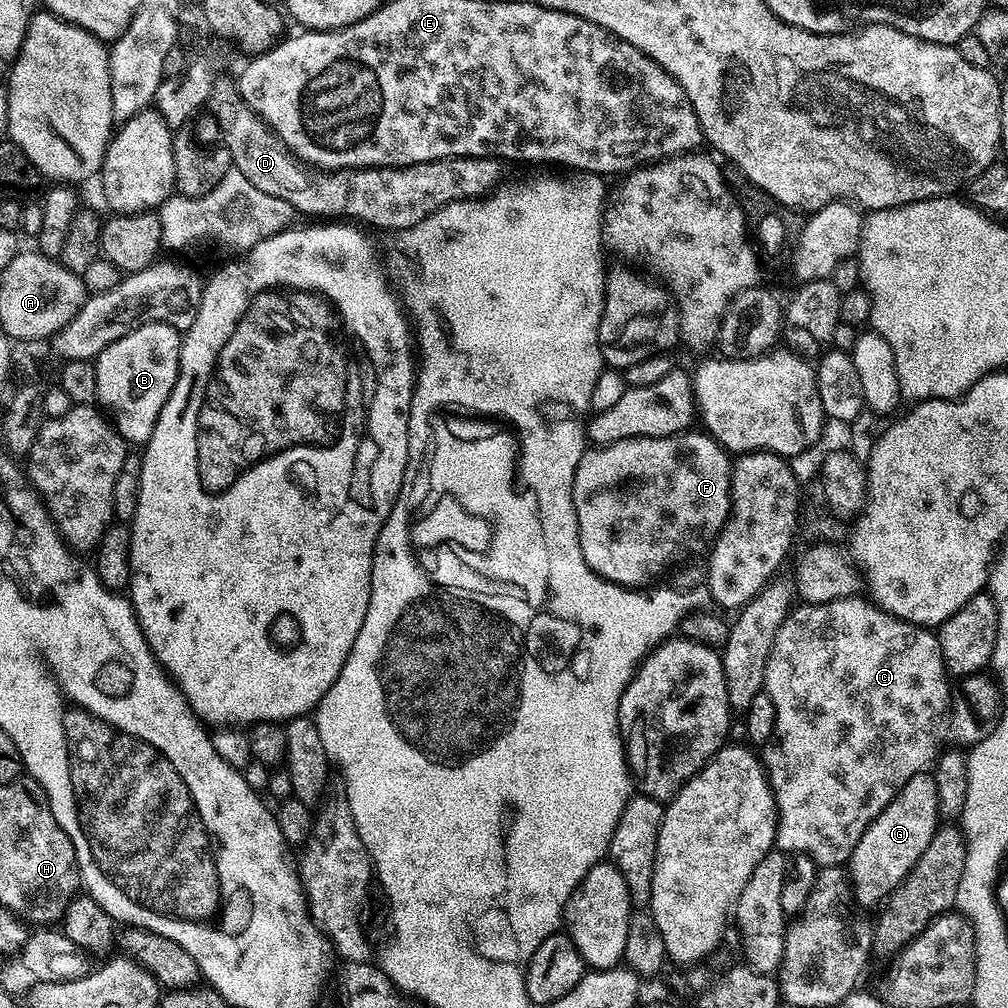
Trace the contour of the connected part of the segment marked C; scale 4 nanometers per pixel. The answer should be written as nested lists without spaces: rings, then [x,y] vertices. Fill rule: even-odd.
[[[852,595],[846,597],[844,600],[830,601],[825,604],[808,604],[804,602],[799,606],[793,607],[792,611],[788,613],[786,622],[782,622],[782,626],[778,630],[778,638],[770,650],[770,658],[766,662],[766,674],[764,675],[764,691],[770,694],[770,698],[774,702],[774,710],[776,711],[774,734],[762,748],[762,763],[765,772],[768,774],[768,784],[772,787],[772,796],[776,799],[775,847],[785,854],[809,856],[820,868],[847,865],[854,854],[854,846],[858,846],[858,840],[862,838],[862,834],[870,826],[870,822],[874,818],[878,818],[878,814],[882,814],[882,810],[886,810],[886,806],[901,792],[906,786],[906,782],[910,782],[910,778],[914,778],[914,774],[918,774],[919,772],[933,767],[934,761],[942,748],[942,745],[940,745],[940,728],[942,732],[952,703],[953,685],[950,683],[950,673],[942,658],[942,646],[940,645],[939,635],[937,635],[935,631],[929,630],[927,627],[918,624],[907,624],[905,620],[900,620],[897,616],[891,616],[889,612],[884,612],[881,608],[877,608],[875,604],[869,602],[867,599],[864,599],[865,601],[860,599],[861,597],[859,595]]]

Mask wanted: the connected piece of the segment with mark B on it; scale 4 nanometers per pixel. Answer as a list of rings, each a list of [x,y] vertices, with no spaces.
[[[143,324],[138,330],[123,336],[118,342],[106,346],[94,363],[98,370],[98,394],[96,399],[99,407],[110,417],[111,423],[122,439],[129,445],[147,445],[154,434],[154,426],[166,406],[168,396],[174,390],[176,379],[180,373],[181,333],[169,324]]]

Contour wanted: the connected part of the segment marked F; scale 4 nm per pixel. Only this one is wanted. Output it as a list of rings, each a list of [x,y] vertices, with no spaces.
[[[692,431],[653,440],[639,436],[585,451],[574,474],[572,501],[578,518],[582,558],[605,580],[633,590],[643,589],[648,586],[644,584],[658,579],[667,568],[675,569],[691,561],[688,560],[691,556],[707,553],[710,542],[723,530],[732,510],[733,461],[711,436],[699,436]]]

